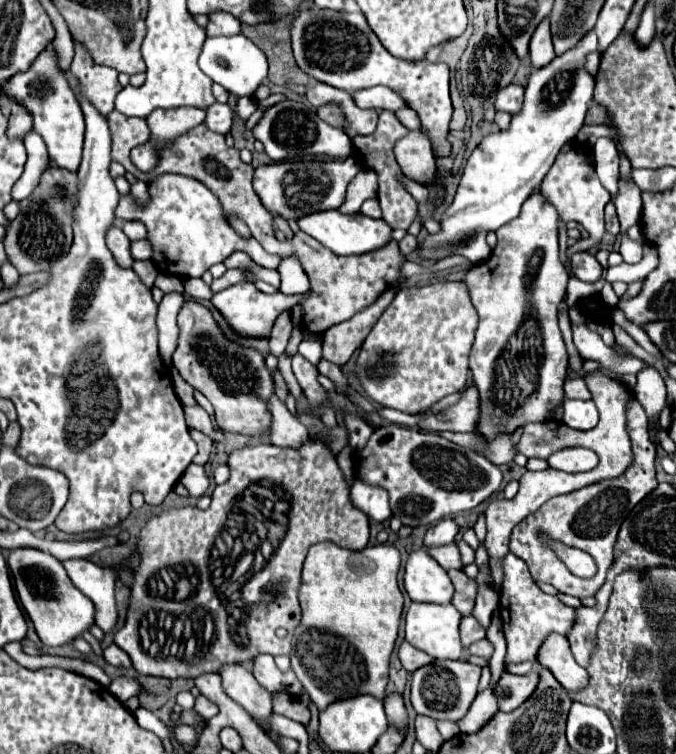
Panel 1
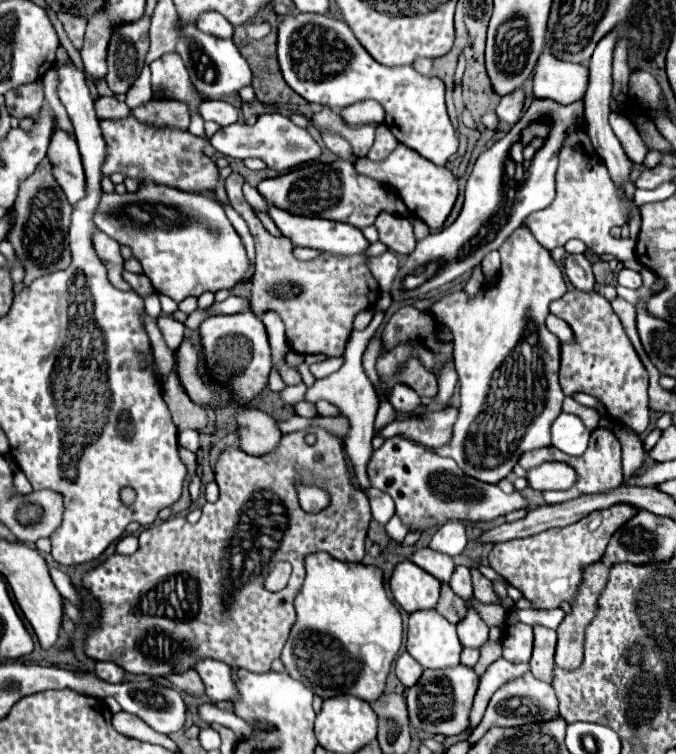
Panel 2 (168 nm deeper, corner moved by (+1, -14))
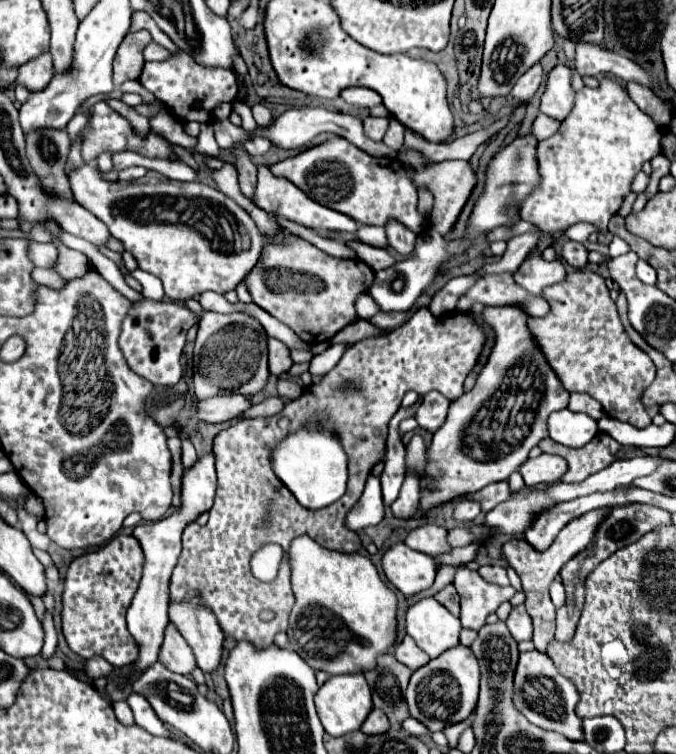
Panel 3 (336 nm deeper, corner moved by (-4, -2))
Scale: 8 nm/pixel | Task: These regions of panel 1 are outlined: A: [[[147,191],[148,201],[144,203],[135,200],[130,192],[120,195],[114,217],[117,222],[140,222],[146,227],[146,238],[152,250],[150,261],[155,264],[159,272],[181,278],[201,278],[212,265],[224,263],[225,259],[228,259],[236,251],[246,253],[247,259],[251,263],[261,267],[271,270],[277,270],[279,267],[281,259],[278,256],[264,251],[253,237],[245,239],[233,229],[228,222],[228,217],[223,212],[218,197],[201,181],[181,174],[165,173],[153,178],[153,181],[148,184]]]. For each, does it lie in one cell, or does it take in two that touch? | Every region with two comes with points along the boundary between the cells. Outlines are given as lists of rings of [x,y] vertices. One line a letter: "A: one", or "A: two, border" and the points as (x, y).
A: one

